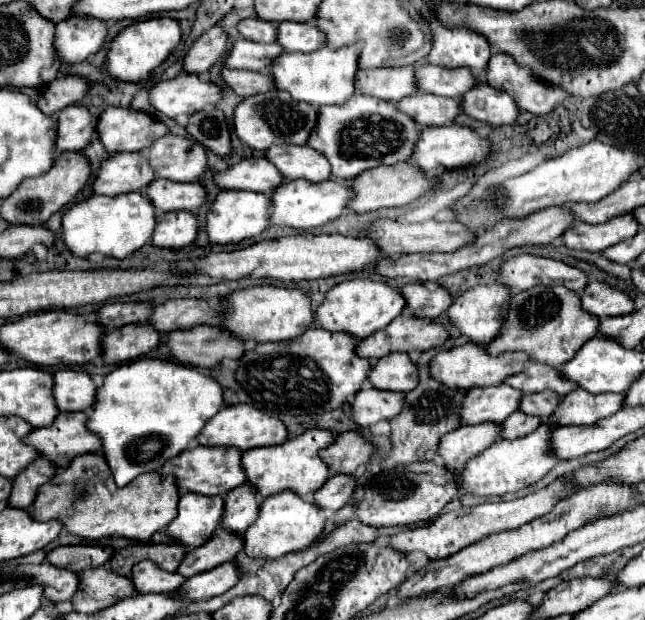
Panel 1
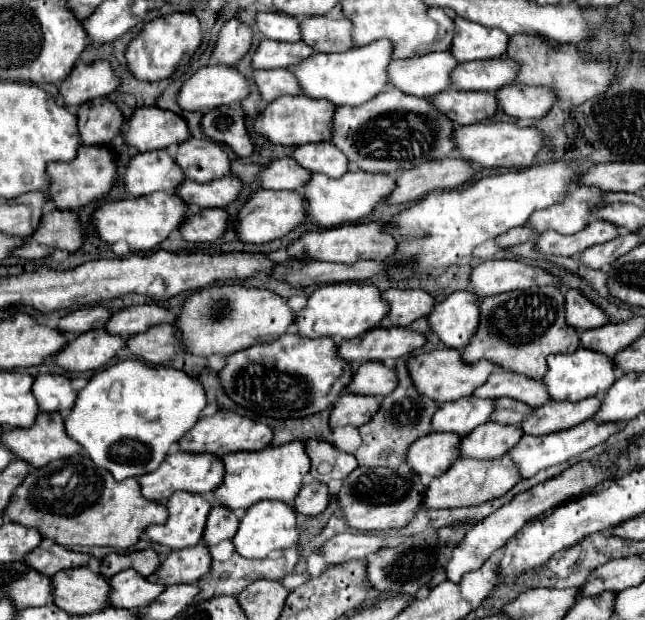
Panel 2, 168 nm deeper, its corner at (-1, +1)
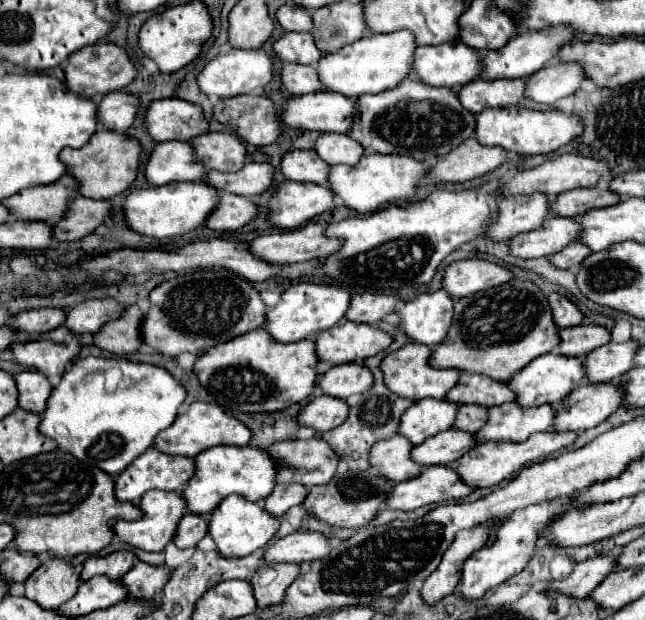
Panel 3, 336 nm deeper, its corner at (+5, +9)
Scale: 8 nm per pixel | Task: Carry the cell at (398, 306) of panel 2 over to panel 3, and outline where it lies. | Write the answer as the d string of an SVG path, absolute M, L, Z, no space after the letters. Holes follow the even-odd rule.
M354 293L352 303L344 315L346 321L354 323L366 323L366 325L376 325L380 319L388 313L394 311L396 303L400 299L396 295L384 295L384 293Z

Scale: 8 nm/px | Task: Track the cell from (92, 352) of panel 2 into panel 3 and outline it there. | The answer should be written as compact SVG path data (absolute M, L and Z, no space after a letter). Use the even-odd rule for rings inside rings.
M58 327L36 341L14 341L8 353L14 363L52 377L62 375L64 365L72 361L80 349L82 345L76 341L76 335L72 335L72 331L64 331L64 327Z

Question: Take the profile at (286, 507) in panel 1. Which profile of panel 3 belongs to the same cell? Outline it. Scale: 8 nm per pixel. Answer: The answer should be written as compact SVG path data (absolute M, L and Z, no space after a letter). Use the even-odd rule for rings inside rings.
M230 495L222 499L222 503L210 513L210 519L208 519L208 535L214 539L216 551L226 559L246 557L252 551L264 547L276 535L278 527L280 527L280 521L268 515L268 511L264 511L260 501L250 503L246 499L240 499L238 495Z

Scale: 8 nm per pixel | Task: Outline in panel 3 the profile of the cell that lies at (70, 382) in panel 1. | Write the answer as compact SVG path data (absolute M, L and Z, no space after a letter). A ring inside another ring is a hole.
M22 371L14 377L18 389L18 407L36 415L42 415L52 385L38 371Z

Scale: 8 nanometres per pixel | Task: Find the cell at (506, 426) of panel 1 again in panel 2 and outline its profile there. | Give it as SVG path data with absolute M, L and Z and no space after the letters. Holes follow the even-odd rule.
M488 421L462 439L460 451L462 455L474 459L494 459L508 453L522 439L522 435L522 429L516 425Z

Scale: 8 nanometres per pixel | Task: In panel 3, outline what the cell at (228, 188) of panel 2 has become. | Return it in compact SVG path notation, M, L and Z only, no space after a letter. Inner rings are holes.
M246 163L244 169L236 173L210 171L208 183L212 187L220 187L220 191L236 193L236 195L258 195L272 187L274 167L270 163Z

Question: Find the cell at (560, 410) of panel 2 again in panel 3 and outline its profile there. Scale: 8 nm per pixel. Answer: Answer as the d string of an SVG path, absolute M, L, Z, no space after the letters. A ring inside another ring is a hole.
M504 403L500 407L488 409L488 421L486 425L476 431L478 443L488 441L526 441L532 433L548 431L552 427L552 405L540 405L540 407L516 407L516 403Z

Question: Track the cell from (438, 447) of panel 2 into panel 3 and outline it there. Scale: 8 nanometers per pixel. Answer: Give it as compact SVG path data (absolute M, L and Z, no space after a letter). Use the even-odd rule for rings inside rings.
M394 435L392 439L372 445L368 453L368 463L370 467L378 469L380 475L388 481L400 483L412 479L422 471L422 467L416 467L408 459L408 449L412 449L408 439L400 439L400 435Z

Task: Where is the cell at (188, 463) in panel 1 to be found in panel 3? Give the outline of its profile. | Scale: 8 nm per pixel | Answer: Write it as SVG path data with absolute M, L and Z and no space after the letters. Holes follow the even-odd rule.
M154 447L146 449L140 457L136 457L116 479L114 485L114 493L118 501L130 501L130 503L138 503L142 499L142 495L150 489L162 489L162 491L176 491L180 493L186 483L190 481L190 477L194 475L194 459L190 457L176 457L176 455L166 455Z

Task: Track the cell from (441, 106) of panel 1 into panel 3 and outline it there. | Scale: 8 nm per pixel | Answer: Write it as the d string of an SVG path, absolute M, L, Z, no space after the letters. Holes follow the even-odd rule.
M476 79L460 89L458 99L476 115L490 107L516 107L524 99L524 79Z

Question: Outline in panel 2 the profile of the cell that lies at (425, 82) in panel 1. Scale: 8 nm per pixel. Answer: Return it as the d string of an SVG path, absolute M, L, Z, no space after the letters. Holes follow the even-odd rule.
M506 57L460 63L450 75L450 85L458 91L494 93L500 87L510 85L516 77L516 71L518 71L518 65ZM482 87L490 87L490 89L482 89Z

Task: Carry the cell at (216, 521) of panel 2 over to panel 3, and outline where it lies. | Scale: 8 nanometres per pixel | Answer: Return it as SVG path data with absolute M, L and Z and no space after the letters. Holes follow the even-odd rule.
M186 513L186 515L180 519L180 523L178 523L178 529L176 529L176 535L174 535L172 543L174 543L178 549L190 549L190 547L196 547L196 543L198 543L206 533L208 533L208 527L206 527L204 517Z

